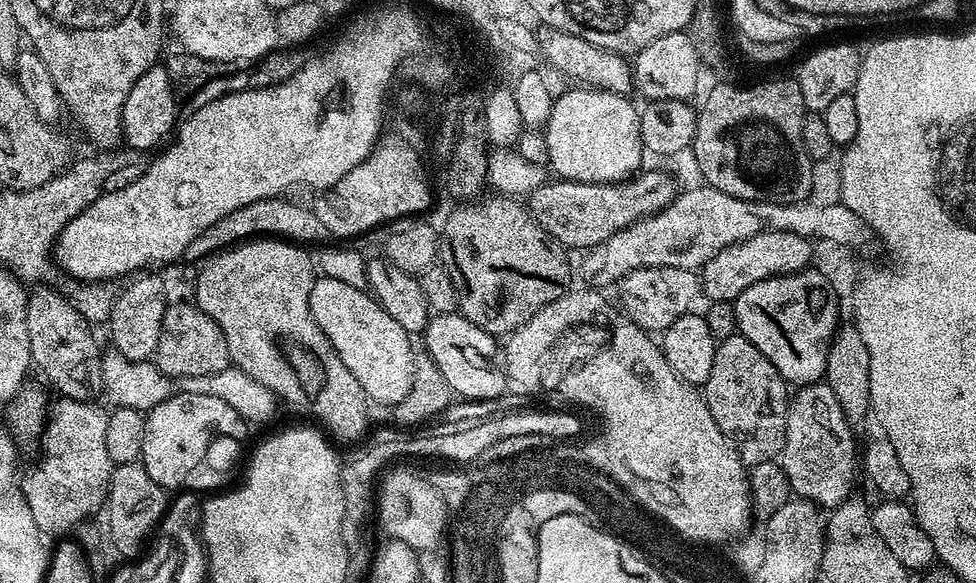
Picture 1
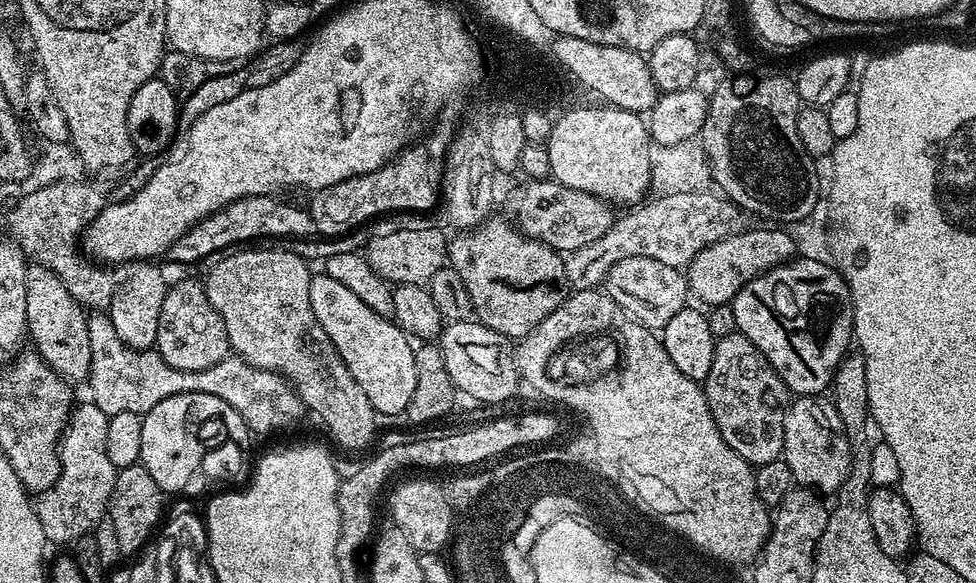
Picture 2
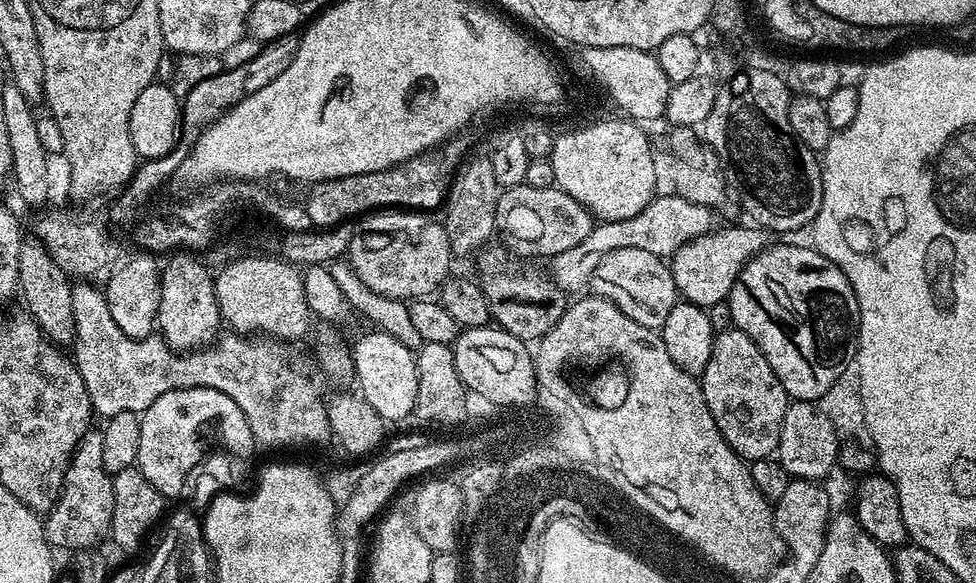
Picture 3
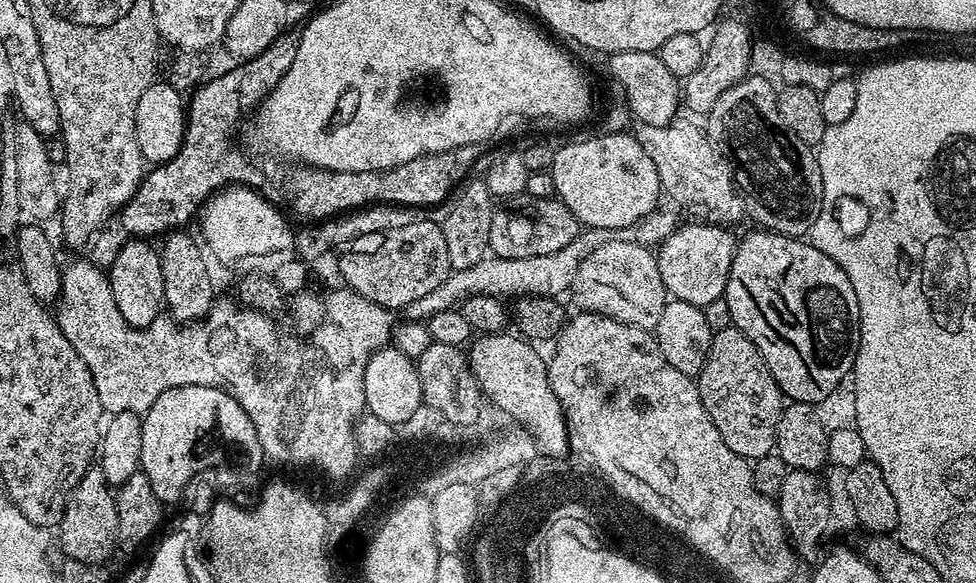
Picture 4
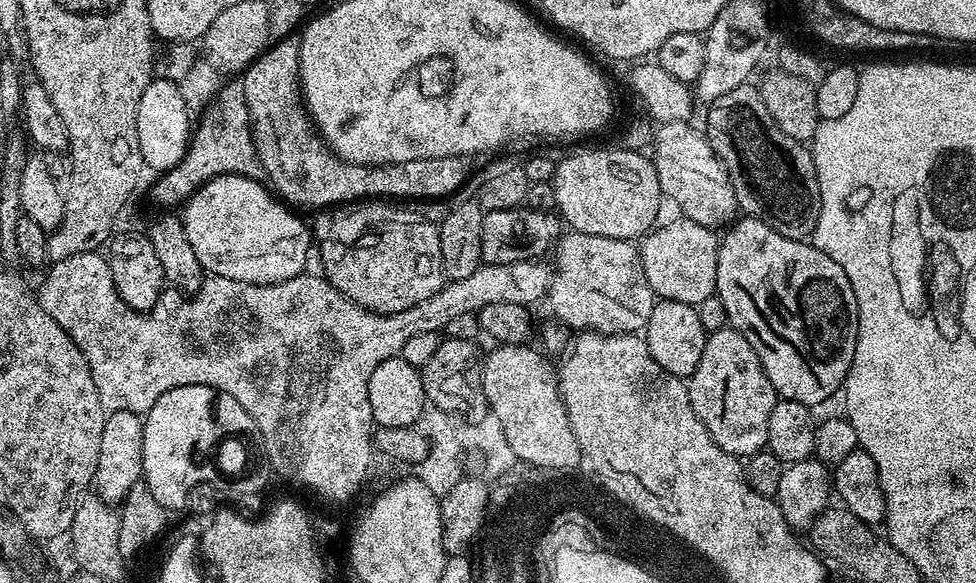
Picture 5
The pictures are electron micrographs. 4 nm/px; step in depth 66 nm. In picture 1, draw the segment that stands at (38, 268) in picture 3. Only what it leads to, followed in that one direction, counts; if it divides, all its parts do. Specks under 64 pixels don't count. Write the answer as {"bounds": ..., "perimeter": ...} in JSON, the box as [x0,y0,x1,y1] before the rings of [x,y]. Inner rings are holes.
{"bounds":[27,286,104,401],"perimeter":[[[48,286],[37,287],[37,292],[34,291],[29,295],[28,298],[28,313],[27,317],[27,331],[30,334],[30,354],[32,355],[32,363],[36,368],[40,367],[40,372],[53,384],[54,387],[60,391],[59,395],[61,397],[70,399],[70,400],[87,400],[91,401],[93,398],[96,398],[96,395],[99,397],[101,395],[102,389],[104,387],[104,375],[102,374],[102,348],[99,348],[96,345],[96,336],[94,333],[93,325],[88,323],[86,318],[82,318],[82,314],[78,314],[78,310],[74,310],[74,306],[70,306],[70,302],[65,296],[59,292],[59,290],[53,290]]]}

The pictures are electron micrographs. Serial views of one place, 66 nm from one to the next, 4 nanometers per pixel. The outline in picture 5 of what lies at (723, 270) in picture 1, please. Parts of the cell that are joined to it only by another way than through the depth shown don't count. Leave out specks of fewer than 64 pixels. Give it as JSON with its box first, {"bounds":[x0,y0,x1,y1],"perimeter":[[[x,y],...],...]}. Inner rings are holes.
{"bounds":[639,218,720,306],"perimeter":[[[679,218],[647,233],[639,249],[646,282],[650,282],[652,291],[659,299],[686,302],[695,306],[714,295],[720,241],[713,229]]]}

